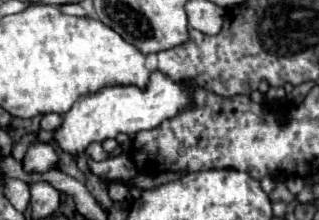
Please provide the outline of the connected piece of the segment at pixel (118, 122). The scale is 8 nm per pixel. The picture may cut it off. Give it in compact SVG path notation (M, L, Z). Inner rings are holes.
M159 70L151 72L151 78L145 88L139 86L105 86L93 94L81 96L73 108L63 116L63 124L55 130L55 138L59 146L69 152L77 154L83 152L91 142L103 142L107 138L115 138L117 134L137 134L141 130L153 130L163 120L175 118L183 110L191 110L195 106L191 98L191 84L193 82L177 82L165 76Z

